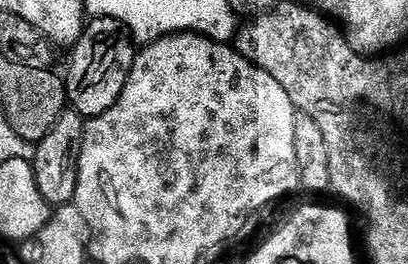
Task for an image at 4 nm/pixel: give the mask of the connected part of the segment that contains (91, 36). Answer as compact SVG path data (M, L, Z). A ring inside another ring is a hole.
M93 18L80 38L72 44L66 74L66 103L85 120L106 113L114 105L124 87L125 72L120 71L120 51L116 48L118 25L113 19Z

